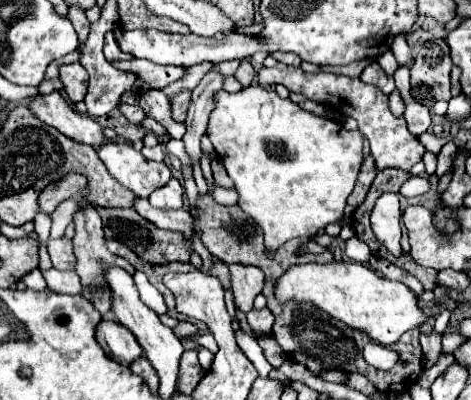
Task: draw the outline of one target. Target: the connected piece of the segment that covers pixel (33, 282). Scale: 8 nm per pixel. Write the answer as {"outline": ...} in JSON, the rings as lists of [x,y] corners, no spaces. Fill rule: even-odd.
{"outline":[[[39,269],[27,273],[27,275],[23,277],[23,281],[25,281],[27,287],[33,289],[33,291],[43,291],[43,289],[47,289],[47,283],[45,283],[45,279],[43,279],[43,275],[41,275]]]}

